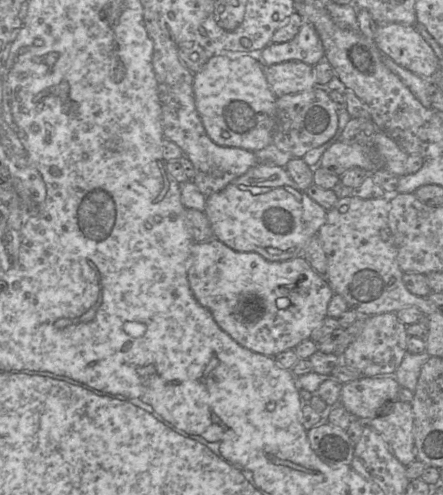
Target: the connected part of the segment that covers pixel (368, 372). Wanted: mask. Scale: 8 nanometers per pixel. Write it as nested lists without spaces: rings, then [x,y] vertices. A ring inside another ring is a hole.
[[[389,312],[367,317],[361,334],[345,349],[342,362],[349,368],[359,371],[362,376],[395,377],[395,372],[407,353],[407,340],[406,325],[398,319],[396,313]]]

